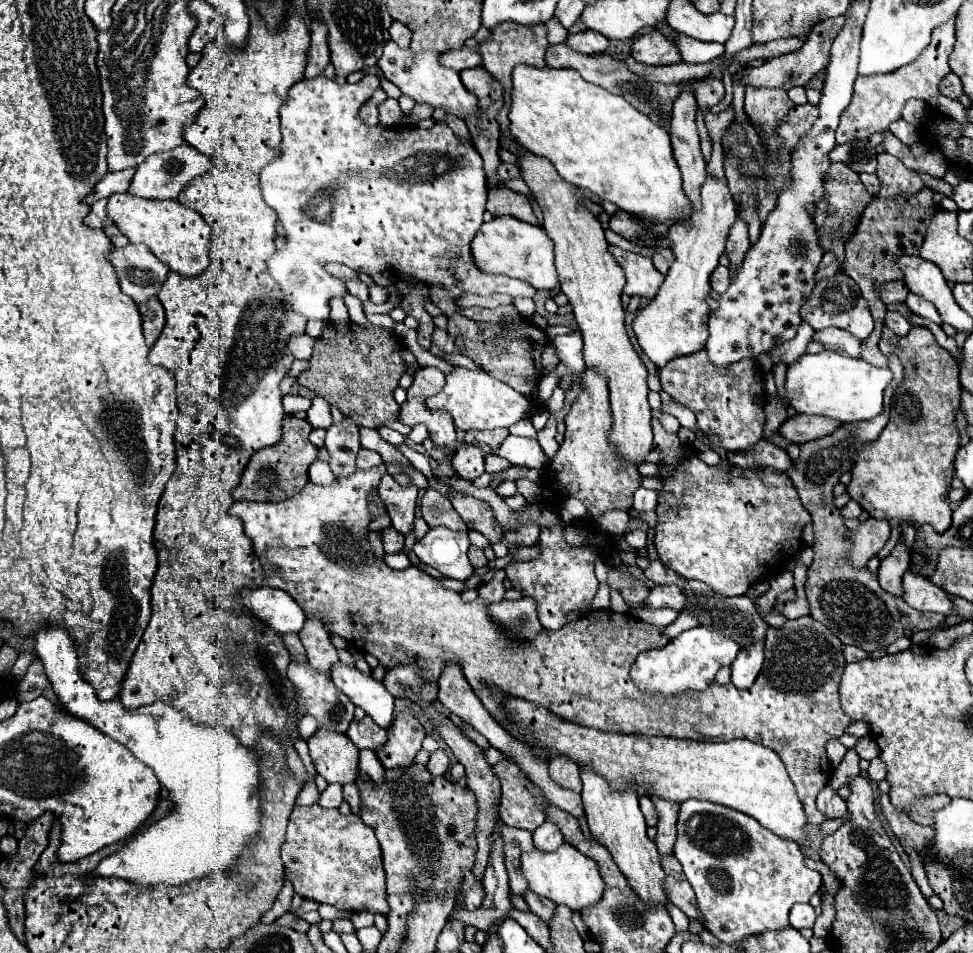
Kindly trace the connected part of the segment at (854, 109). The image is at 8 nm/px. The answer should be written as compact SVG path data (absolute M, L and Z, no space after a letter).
M952 16L942 26L938 26L932 32L932 42L928 44L928 48L924 48L924 52L912 64L900 68L900 72L890 72L888 76L872 76L872 78L858 76L856 78L854 100L846 108L846 112L842 112L842 116L840 116L840 126L836 130L836 144L846 144L848 140L864 140L864 138L888 128L890 122L900 118L900 110L908 98L920 98L920 100L928 102L930 96L940 94L938 84L940 84L942 76L946 76L950 72L948 56L954 48L954 40L956 40L954 38L954 22L956 22L956 16Z

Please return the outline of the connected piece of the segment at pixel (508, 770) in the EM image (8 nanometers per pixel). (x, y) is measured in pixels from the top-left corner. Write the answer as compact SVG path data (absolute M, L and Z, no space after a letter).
M502 760L494 764L494 772L502 784L502 820L506 822L506 826L534 832L546 820L546 814L544 806L528 790L520 768L510 760Z

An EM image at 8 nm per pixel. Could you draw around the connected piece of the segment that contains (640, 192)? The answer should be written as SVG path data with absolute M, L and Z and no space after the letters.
M516 66L512 72L512 84L512 106L508 116L512 136L516 136L522 148L528 148L536 156L548 158L566 182L586 188L598 194L602 200L612 202L624 212L652 224L690 220L692 202L682 188L682 176L672 154L670 134L662 126L638 112L620 94L612 94L598 84L586 82L576 70L552 70L548 66L540 70L532 66Z

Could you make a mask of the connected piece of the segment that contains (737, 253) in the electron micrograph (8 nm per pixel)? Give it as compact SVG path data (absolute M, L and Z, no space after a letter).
M738 218L732 224L728 240L726 240L726 252L730 256L732 270L736 270L740 266L740 260L744 260L744 254L748 252L748 248L750 248L750 244L748 244L748 224L742 218Z

